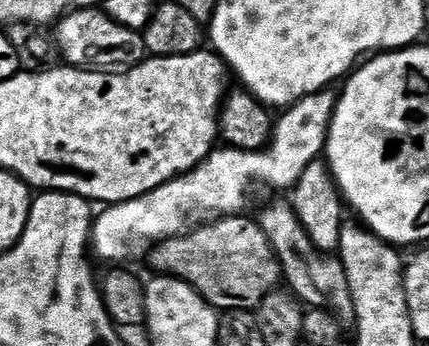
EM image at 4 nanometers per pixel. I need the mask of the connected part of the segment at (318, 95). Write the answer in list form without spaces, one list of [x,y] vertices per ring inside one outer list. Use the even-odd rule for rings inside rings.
[[[327,89],[325,91],[317,91],[312,93],[308,97],[304,97],[300,101],[296,101],[291,107],[285,108],[281,112],[282,120],[279,118],[274,125],[274,133],[270,136],[269,143],[266,144],[265,148],[260,151],[237,151],[234,147],[223,146],[221,149],[216,149],[213,153],[204,160],[204,162],[198,166],[196,169],[192,169],[187,173],[187,175],[177,175],[172,181],[168,181],[164,185],[160,185],[156,189],[152,189],[148,193],[144,193],[140,197],[135,199],[129,199],[123,203],[115,203],[113,205],[107,206],[106,211],[103,215],[99,214],[94,220],[94,225],[92,228],[92,251],[95,256],[99,255],[104,262],[110,263],[106,265],[126,265],[129,259],[138,259],[149,252],[151,246],[156,243],[161,243],[163,239],[174,239],[177,235],[187,235],[189,231],[194,230],[196,227],[201,227],[204,220],[207,217],[225,217],[227,215],[237,215],[239,213],[245,212],[246,207],[246,194],[250,191],[250,186],[253,183],[263,183],[266,187],[271,187],[274,191],[285,191],[289,192],[297,182],[300,181],[301,174],[304,173],[304,169],[308,168],[310,162],[317,160],[319,156],[323,154],[326,150],[326,134],[330,128],[330,122],[334,116],[334,107],[338,104],[338,95],[333,92],[333,90]]]

